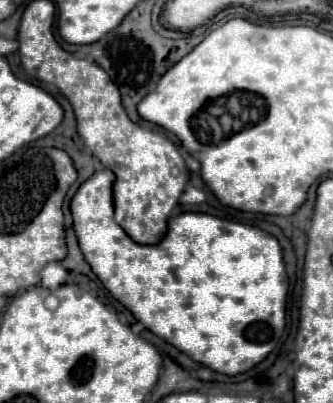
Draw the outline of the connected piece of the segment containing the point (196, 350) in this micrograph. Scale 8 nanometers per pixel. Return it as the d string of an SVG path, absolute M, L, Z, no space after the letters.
M110 170L94 172L80 184L70 200L72 226L78 236L78 246L104 288L150 332L188 354L194 362L230 376L246 372L262 362L262 358L274 350L284 332L288 276L278 240L254 226L228 222L208 214L186 212L168 220L168 232L160 244L136 244L114 222L112 182L114 174Z

